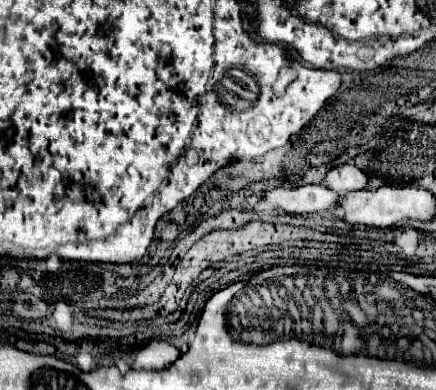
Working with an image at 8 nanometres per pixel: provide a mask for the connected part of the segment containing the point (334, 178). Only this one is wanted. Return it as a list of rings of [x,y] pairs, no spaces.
[[[340,163],[326,171],[324,185],[340,195],[346,191],[358,191],[366,187],[366,173],[352,163]]]

